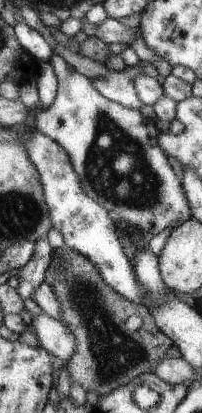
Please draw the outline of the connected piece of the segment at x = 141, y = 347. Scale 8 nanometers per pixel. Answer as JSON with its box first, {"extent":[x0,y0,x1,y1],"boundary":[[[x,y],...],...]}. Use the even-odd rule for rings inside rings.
{"extent":[45,246,182,397],"boundary":[[[66,246],[55,249],[45,272],[45,284],[53,286],[62,307],[60,321],[72,330],[77,340],[76,352],[66,363],[66,370],[71,383],[82,386],[86,392],[96,392],[98,397],[106,396],[115,388],[126,386],[141,374],[152,373],[153,368],[162,359],[182,359],[181,350],[156,326],[149,308],[145,304],[133,303],[119,295],[104,282],[96,266],[79,252]],[[133,314],[143,320],[143,326],[136,332],[128,331],[124,325]]]}

